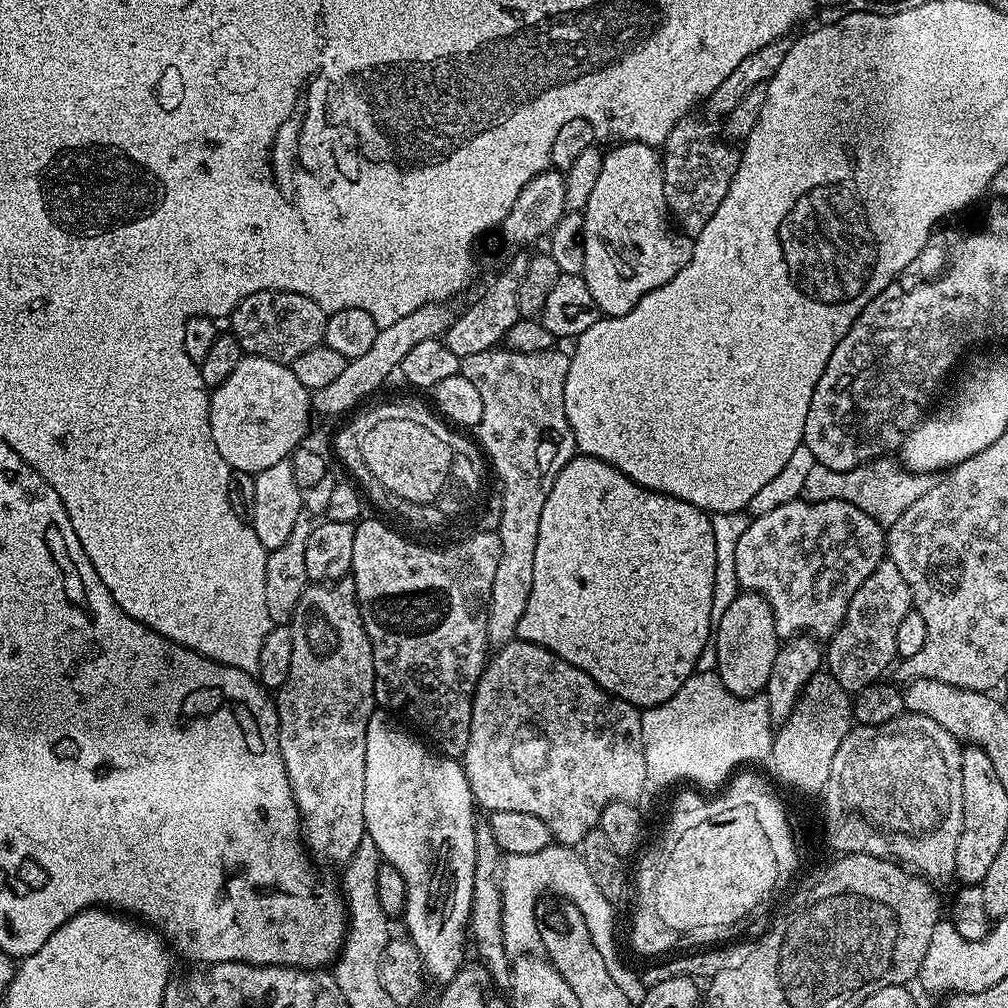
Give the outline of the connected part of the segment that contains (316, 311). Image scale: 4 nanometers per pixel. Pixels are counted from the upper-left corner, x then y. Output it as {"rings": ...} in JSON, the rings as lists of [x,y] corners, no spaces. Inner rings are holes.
{"rings":[[[259,292],[258,294],[250,294],[233,310],[230,317],[230,323],[232,323],[230,332],[231,335],[238,338],[238,342],[245,354],[270,358],[279,364],[291,365],[292,360],[298,358],[298,354],[306,354],[306,350],[310,350],[322,343],[328,317],[329,313],[324,312],[322,306],[318,306],[318,302],[314,302],[302,294]]]}

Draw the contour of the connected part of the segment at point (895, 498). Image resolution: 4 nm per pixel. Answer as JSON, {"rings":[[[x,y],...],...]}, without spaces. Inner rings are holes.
{"rings":[[[896,458],[871,460],[869,464],[858,466],[854,470],[830,470],[830,466],[815,464],[806,477],[803,499],[814,502],[841,500],[863,508],[905,508],[909,509],[922,494],[926,494],[930,483],[923,472],[912,472]]]}

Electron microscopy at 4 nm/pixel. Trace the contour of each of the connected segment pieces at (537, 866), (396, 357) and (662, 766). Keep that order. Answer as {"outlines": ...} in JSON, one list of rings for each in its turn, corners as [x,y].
{"outlines":[[[[553,842],[547,844],[542,850],[538,850],[538,854],[505,855],[500,870],[500,889],[502,890],[502,938],[509,954],[517,958],[525,954],[535,953],[540,948],[540,921],[536,903],[539,902],[540,895],[543,892],[553,892],[554,895],[560,896],[556,898],[572,904],[582,914],[582,918],[590,930],[590,938],[594,942],[594,946],[598,946],[598,954],[602,954],[602,958],[608,961],[610,978],[614,978],[614,982],[618,982],[618,987],[622,989],[622,994],[626,994],[626,998],[630,998],[633,1002],[638,1002],[643,998],[646,987],[641,977],[636,972],[635,974],[632,973],[622,961],[614,960],[616,956],[617,909],[606,900],[597,883],[593,881],[593,876],[586,868],[586,862],[575,847]]],[[[439,303],[427,304],[425,308],[414,310],[414,314],[408,314],[406,318],[398,318],[394,326],[379,329],[373,345],[370,346],[370,350],[366,350],[366,354],[362,354],[362,358],[350,360],[346,370],[342,370],[342,375],[335,382],[330,382],[330,386],[311,393],[313,409],[324,416],[340,416],[343,412],[351,413],[357,406],[365,403],[363,400],[371,392],[376,392],[383,386],[384,379],[391,372],[395,373],[399,369],[402,358],[406,358],[406,354],[412,347],[418,346],[418,342],[443,337],[453,319],[454,312],[451,312],[448,306],[441,306]]],[[[697,671],[692,675],[685,684],[674,693],[669,700],[662,702],[653,708],[645,708],[641,711],[642,718],[642,742],[646,750],[646,774],[649,781],[655,784],[672,784],[675,780],[693,780],[693,785],[698,784],[720,784],[723,785],[741,766],[748,766],[751,760],[767,761],[772,754],[772,737],[774,735],[774,725],[770,718],[770,710],[768,709],[768,701],[763,695],[745,698],[743,696],[735,696],[726,688],[715,671],[702,672]]]]}

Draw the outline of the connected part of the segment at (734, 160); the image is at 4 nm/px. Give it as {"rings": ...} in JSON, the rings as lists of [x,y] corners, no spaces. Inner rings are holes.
{"rings":[[[681,118],[675,121],[670,134],[665,136],[662,145],[662,163],[664,165],[664,193],[669,213],[685,236],[695,238],[702,230],[702,226],[706,226],[706,222],[714,218],[714,210],[718,210],[722,198],[726,198],[726,190],[730,190],[730,182],[740,165],[740,152],[731,148],[733,145],[721,135],[717,125],[715,128],[714,125],[707,124],[707,122],[712,123],[707,119],[704,119],[705,121],[688,119],[692,118]]]}

